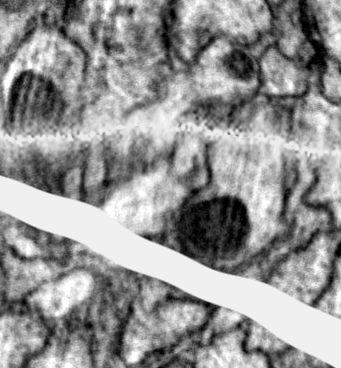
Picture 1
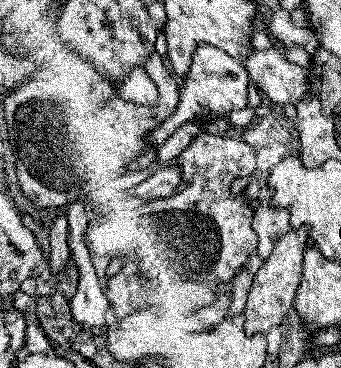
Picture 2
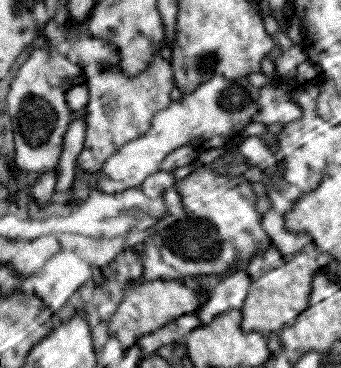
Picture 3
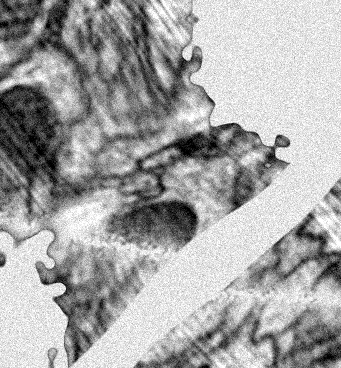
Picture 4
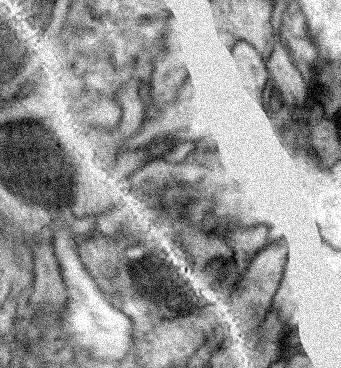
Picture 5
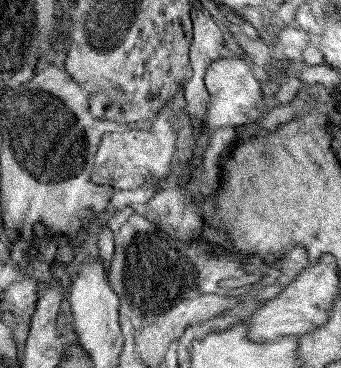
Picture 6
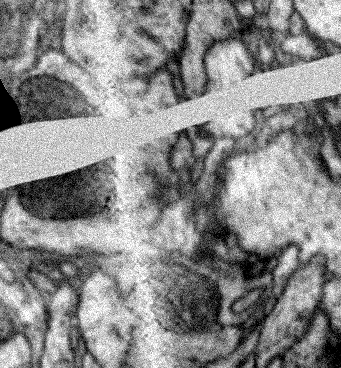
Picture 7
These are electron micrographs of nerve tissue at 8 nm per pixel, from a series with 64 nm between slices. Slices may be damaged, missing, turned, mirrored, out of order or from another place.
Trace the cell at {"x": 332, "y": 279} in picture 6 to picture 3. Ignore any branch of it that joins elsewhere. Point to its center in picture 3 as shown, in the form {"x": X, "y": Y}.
{"x": 276, "y": 301}

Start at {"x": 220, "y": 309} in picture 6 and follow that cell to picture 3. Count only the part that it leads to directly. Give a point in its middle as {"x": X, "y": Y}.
{"x": 149, "y": 306}

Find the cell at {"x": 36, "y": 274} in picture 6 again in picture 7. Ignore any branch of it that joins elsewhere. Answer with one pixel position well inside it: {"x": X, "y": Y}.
{"x": 43, "y": 284}

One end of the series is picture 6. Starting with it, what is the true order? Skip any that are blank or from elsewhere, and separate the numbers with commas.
6, 7, 5, 2, 4, 1, 3

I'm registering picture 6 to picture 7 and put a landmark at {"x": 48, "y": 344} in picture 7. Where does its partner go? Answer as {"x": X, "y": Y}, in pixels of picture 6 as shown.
{"x": 34, "y": 325}

